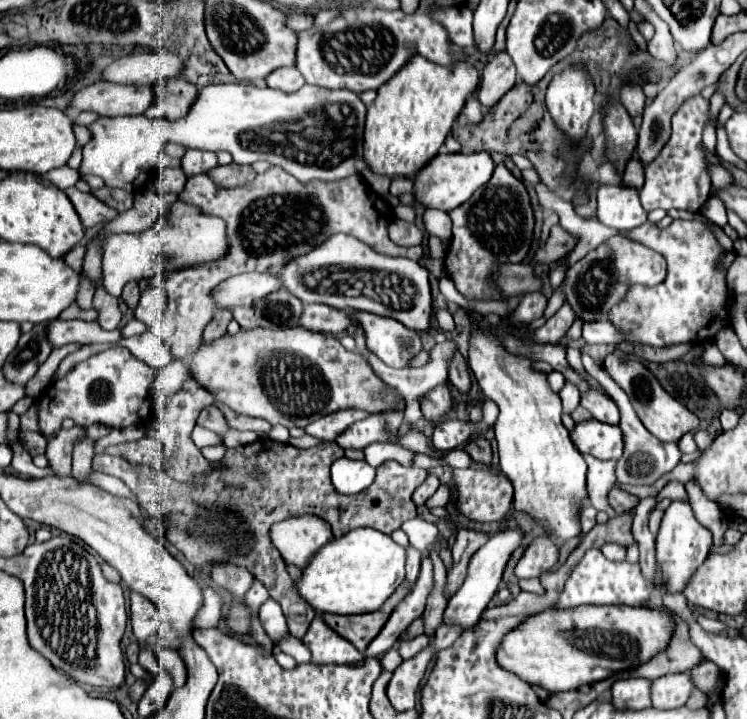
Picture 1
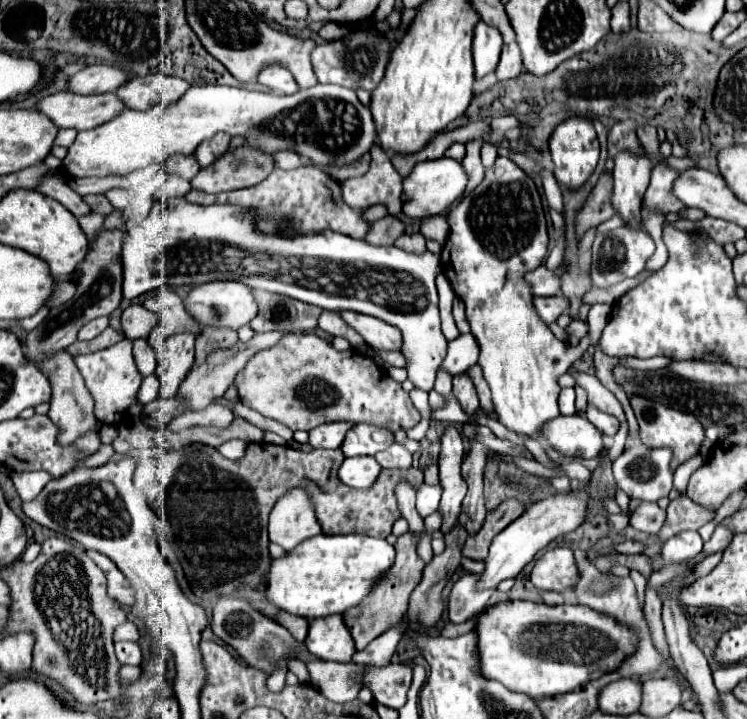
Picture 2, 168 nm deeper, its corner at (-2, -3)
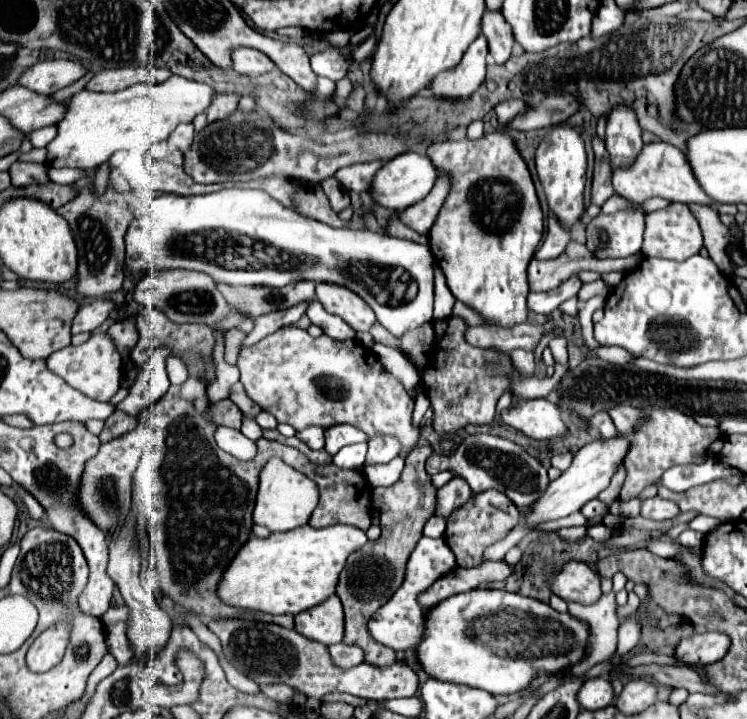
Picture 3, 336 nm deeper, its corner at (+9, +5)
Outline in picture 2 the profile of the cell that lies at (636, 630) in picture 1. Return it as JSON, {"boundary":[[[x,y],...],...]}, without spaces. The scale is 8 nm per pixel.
{"boundary":[[[503,601],[475,615],[479,671],[511,691],[537,697],[569,693],[583,683],[615,671],[633,651],[633,633],[613,617],[585,605],[545,605],[533,601]]]}

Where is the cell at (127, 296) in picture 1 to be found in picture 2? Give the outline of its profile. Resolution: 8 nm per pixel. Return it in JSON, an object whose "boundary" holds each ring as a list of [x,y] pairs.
{"boundary":[[[143,305],[127,307],[121,317],[123,335],[131,341],[133,339],[147,339],[147,335],[155,327],[155,323],[157,323],[157,317],[151,311],[147,311]]]}

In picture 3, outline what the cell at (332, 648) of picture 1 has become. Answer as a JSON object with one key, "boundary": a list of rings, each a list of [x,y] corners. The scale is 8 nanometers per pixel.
{"boundary":[[[332,595],[332,599],[326,599],[320,607],[298,613],[296,631],[326,647],[340,643],[344,635],[344,613],[340,599]]]}

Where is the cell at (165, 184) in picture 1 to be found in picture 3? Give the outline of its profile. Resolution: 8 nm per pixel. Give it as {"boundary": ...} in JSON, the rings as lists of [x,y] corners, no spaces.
{"boundary":[[[180,125],[176,127],[176,131],[172,131],[172,135],[168,137],[168,145],[172,149],[180,149],[182,153],[192,145],[192,139],[194,139],[194,131],[192,131],[192,125]]]}

